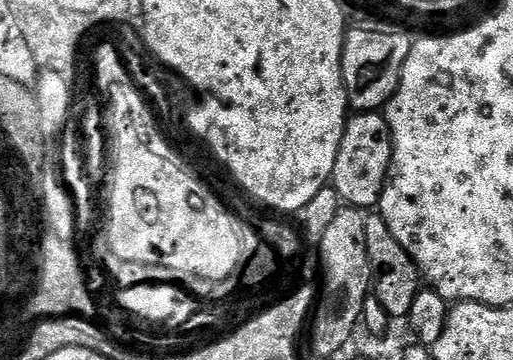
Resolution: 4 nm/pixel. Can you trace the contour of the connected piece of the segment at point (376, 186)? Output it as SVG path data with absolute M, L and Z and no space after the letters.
M380 111L353 114L344 127L342 145L338 149L338 161L334 161L330 185L340 194L341 200L347 206L375 208L382 197L391 160L392 134L387 118Z

